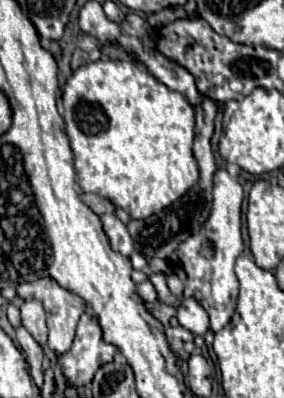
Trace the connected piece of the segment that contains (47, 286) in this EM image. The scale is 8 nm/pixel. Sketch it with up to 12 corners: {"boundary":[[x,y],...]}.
{"boundary":[[51,277],[19,285],[23,299],[41,299],[49,349],[65,353],[85,311],[79,295]]}

